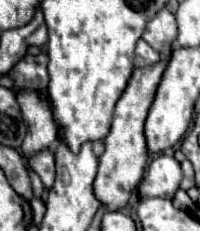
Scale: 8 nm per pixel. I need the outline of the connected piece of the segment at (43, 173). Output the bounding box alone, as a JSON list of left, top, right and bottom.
[30,150,54,188]

